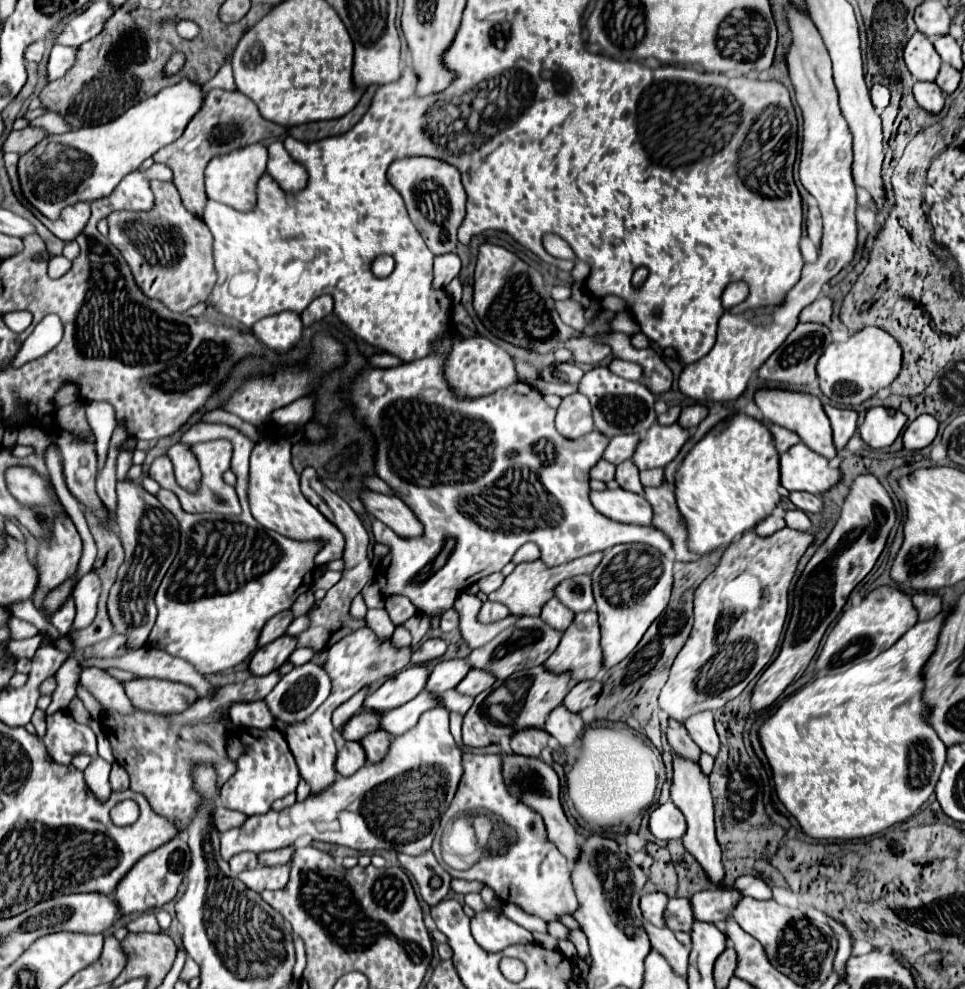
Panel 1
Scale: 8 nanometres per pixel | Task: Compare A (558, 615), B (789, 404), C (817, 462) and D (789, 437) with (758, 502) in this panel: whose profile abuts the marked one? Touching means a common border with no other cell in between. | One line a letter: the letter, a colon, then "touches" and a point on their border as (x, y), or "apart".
A: apart
B: touches (762, 419)
C: touches (779, 470)
D: touches (773, 439)

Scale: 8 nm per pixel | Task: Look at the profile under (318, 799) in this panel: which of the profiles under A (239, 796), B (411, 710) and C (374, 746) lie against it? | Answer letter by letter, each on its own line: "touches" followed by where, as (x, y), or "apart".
A: touches (258, 814)
B: touches (417, 722)
C: touches (385, 754)

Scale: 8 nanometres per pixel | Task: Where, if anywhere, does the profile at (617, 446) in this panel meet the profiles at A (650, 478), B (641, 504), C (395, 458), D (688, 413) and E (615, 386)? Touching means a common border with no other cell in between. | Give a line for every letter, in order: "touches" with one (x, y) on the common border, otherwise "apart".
A: apart
B: apart
C: touches (605, 449)
D: apart
E: touches (627, 433)

